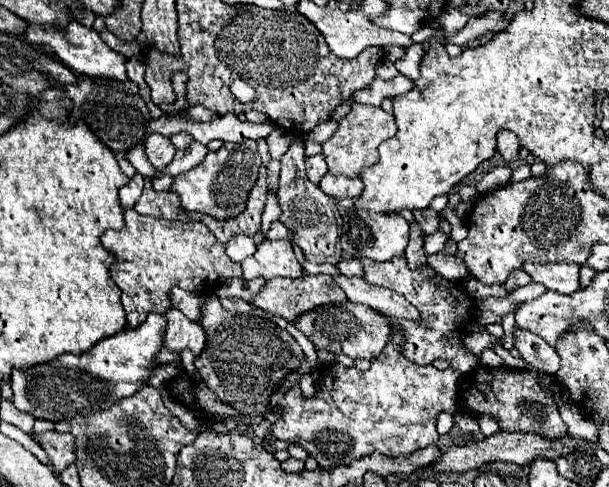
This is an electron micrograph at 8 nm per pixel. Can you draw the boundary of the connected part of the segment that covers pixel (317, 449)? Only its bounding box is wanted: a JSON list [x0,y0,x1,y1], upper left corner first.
[267,331,461,469]

